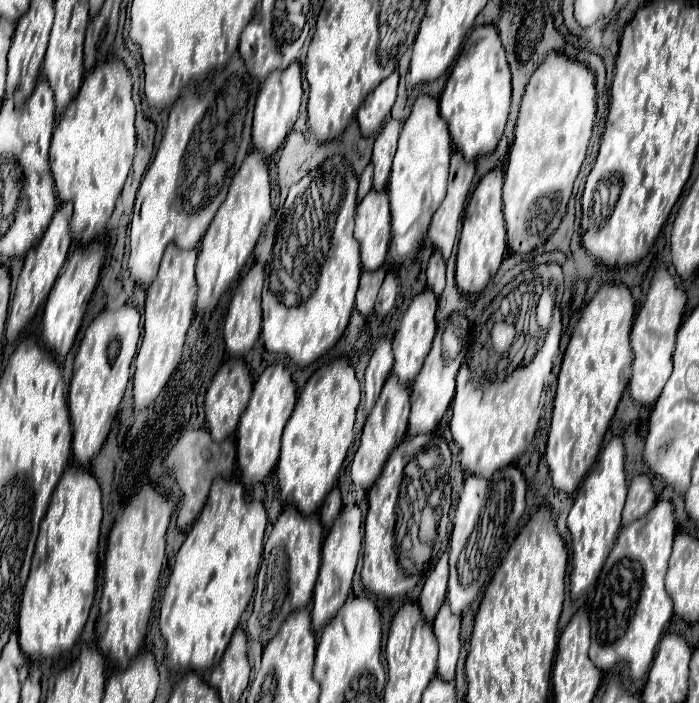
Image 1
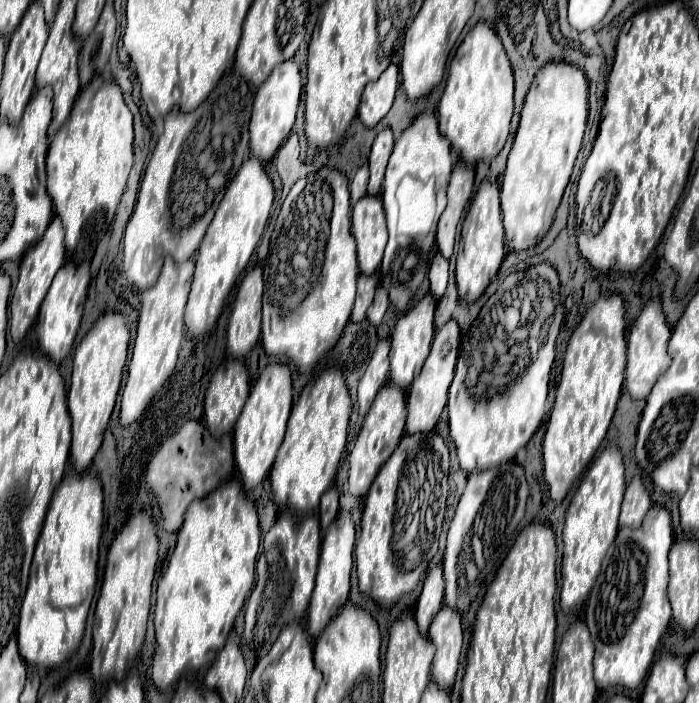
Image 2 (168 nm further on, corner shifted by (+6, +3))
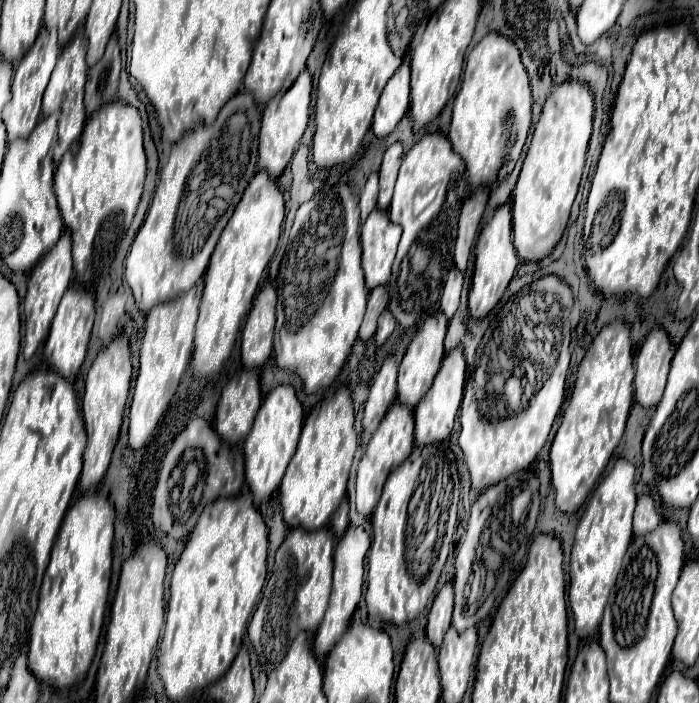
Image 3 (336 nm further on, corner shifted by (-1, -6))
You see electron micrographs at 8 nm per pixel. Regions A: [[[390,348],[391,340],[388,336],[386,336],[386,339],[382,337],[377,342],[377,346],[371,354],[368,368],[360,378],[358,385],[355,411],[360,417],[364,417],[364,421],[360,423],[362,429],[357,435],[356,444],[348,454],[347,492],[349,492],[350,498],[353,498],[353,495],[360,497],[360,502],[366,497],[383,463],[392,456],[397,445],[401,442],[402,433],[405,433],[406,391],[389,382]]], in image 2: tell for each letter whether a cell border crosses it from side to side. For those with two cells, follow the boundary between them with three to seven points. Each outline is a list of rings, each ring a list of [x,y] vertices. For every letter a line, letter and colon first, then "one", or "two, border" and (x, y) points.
A: two, border (388, 381), (375, 394), (365, 418)

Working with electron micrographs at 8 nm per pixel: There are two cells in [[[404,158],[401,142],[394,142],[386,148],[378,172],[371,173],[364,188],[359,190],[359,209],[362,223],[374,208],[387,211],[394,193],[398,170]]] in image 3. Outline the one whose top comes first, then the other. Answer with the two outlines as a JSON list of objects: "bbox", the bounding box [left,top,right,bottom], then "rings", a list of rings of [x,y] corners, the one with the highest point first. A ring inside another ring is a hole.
[{"bbox":[376,142,404,211],"rings":[[[394,142],[386,148],[378,173],[378,201],[376,208],[387,211],[394,193],[398,170],[404,158],[401,142]]]},{"bbox":[359,173,379,223],"rings":[[[371,173],[367,179],[367,183],[364,188],[359,190],[360,202],[359,209],[361,210],[360,216],[362,223],[365,223],[365,219],[369,217],[369,213],[373,211],[377,206],[379,183],[378,173]]]}]

